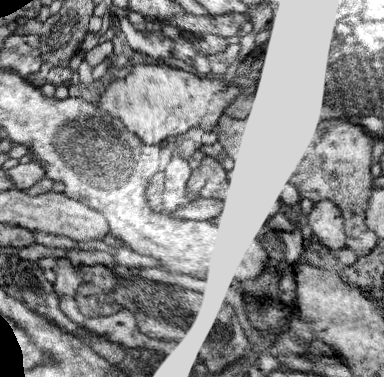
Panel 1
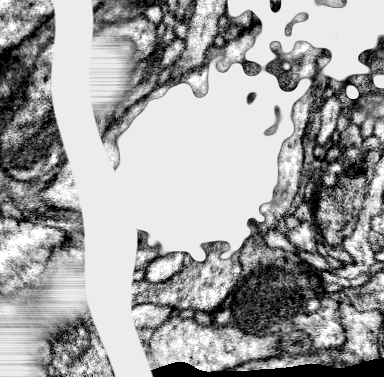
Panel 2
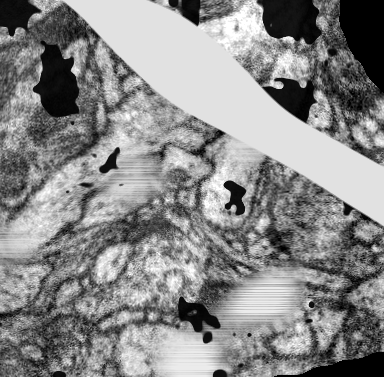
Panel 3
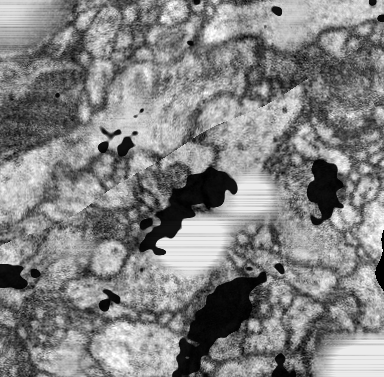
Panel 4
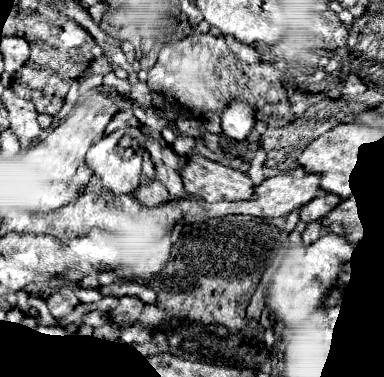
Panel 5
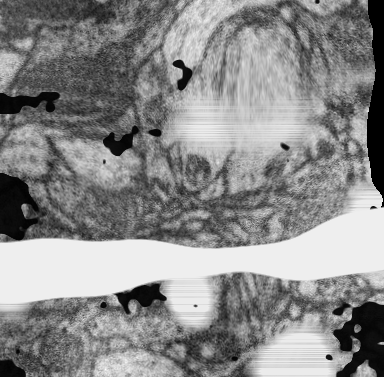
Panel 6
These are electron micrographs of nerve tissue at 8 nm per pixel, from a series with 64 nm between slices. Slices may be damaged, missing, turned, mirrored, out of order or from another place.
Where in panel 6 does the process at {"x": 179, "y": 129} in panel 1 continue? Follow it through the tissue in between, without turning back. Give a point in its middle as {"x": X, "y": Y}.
{"x": 262, "y": 94}

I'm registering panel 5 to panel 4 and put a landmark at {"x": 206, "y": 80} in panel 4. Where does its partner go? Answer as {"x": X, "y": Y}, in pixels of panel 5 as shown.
{"x": 37, "y": 233}

